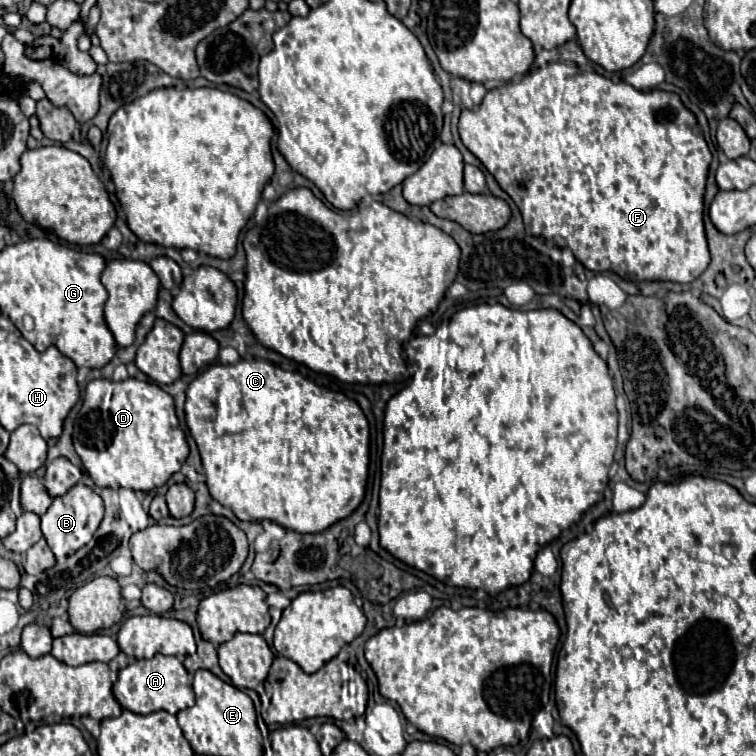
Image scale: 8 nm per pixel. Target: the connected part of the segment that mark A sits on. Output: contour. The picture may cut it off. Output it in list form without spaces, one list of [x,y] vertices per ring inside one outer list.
[[[156,654],[148,660],[136,660],[120,670],[118,680],[114,682],[114,696],[122,708],[136,714],[152,714],[158,710],[178,714],[180,710],[194,706],[194,690],[184,664],[176,656],[164,654]]]

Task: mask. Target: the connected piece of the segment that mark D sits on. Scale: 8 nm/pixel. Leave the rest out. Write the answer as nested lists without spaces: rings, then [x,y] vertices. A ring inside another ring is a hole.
[[[126,378],[120,382],[112,380],[90,380],[84,392],[84,402],[74,422],[72,442],[76,454],[80,456],[88,476],[100,488],[130,488],[150,492],[166,484],[166,480],[182,468],[188,458],[188,442],[184,430],[174,412],[174,400],[154,382],[142,382],[136,378]]]

